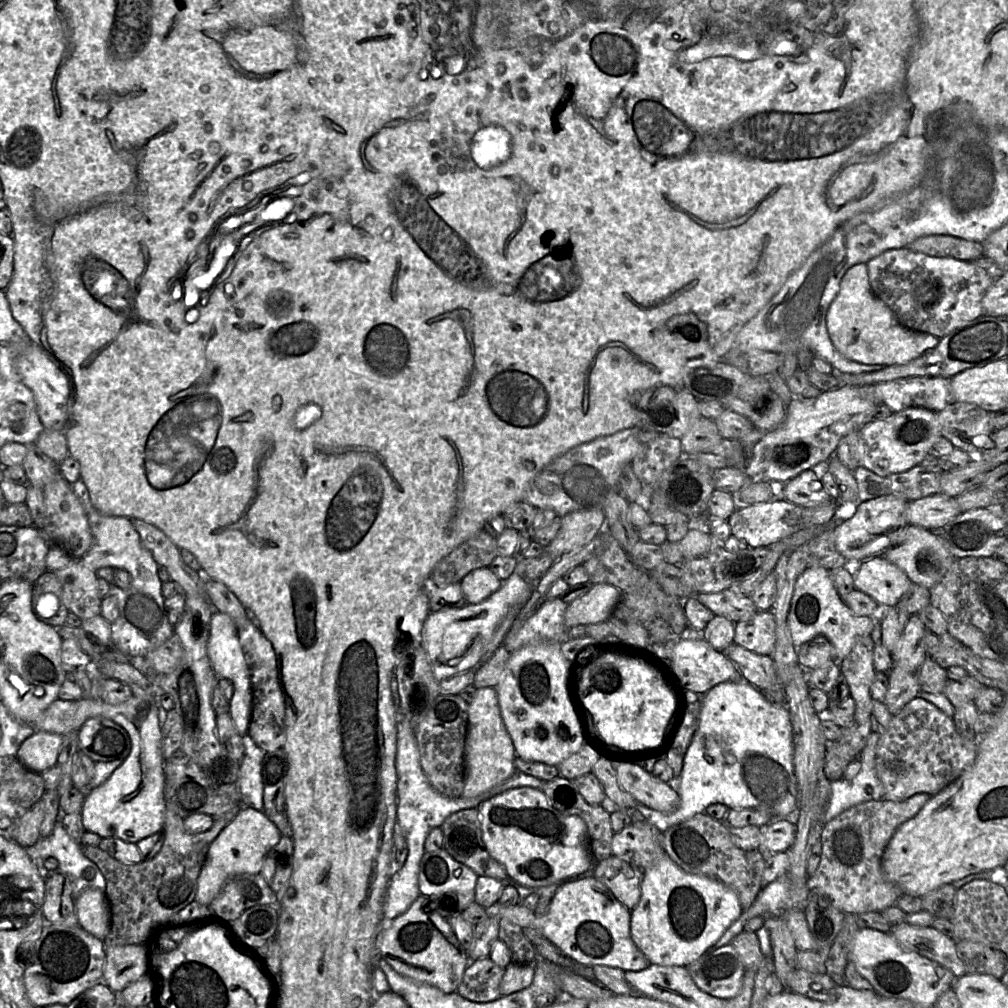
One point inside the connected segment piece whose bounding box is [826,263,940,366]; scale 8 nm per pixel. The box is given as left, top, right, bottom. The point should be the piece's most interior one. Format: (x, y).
(862, 328)

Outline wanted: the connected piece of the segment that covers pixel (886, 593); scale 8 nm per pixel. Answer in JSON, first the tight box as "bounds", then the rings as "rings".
{"bounds":[852,556,912,608],"rings":[[[881,556],[862,561],[852,577],[854,588],[870,596],[881,608],[897,604],[912,583],[900,568]]]}

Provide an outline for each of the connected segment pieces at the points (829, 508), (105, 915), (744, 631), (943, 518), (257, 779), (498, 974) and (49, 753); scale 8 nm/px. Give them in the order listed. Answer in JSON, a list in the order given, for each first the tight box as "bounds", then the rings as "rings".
[{"bounds":[726,497,839,548],"rings":[[[774,497],[768,502],[739,506],[726,523],[730,534],[745,541],[749,547],[769,548],[801,529],[830,522],[838,504],[839,501],[833,500],[816,507],[802,507],[790,503],[782,497]]]},{"bounds":[74,888,111,941],"rings":[[[87,888],[74,900],[74,905],[79,926],[103,941],[110,931],[111,922],[105,893],[97,888]]]},{"bounds":[733,611,776,656],"rings":[[[758,611],[748,620],[735,623],[733,643],[756,654],[771,656],[776,642],[772,611]]]},{"bounds":[905,494,962,529],"rings":[[[935,494],[908,502],[905,519],[909,525],[925,529],[943,527],[962,513],[955,497]]]},{"bounds":[238,734,266,811],"rings":[[[247,734],[241,736],[241,741],[244,748],[238,776],[241,803],[244,807],[262,811],[261,763],[266,752],[256,746]]]},{"bounds":[457,956,505,1002],"rings":[[[488,956],[472,960],[465,969],[457,993],[474,1002],[489,1002],[501,994],[499,985],[505,968],[495,964]]]},{"bounds":[16,729,63,774],"rings":[[[35,729],[20,746],[16,758],[27,769],[41,774],[57,764],[63,735]]]}]

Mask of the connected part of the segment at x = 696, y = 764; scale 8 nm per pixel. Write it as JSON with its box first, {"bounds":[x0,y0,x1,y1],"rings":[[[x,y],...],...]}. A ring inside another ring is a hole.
{"bounds":[634,683,799,832],"rings":[[[721,683],[701,696],[699,724],[683,760],[680,778],[667,784],[678,793],[680,804],[672,813],[662,813],[637,804],[634,811],[659,832],[695,815],[705,813],[711,804],[724,804],[731,809],[756,809],[765,811],[775,819],[793,816],[799,807],[799,791],[793,765],[792,723],[785,704],[776,704],[750,683]]]}

